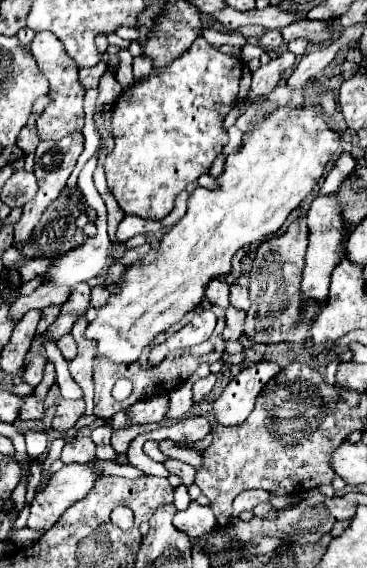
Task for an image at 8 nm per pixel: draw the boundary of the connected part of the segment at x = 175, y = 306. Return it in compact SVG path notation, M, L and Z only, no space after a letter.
M311 80L311 82L307 84L307 88L305 88L303 106L299 106L299 108L293 108L293 106L277 106L277 108L273 108L273 110L267 114L265 120L257 122L255 130L249 132L249 136L245 134L245 138L243 138L243 148L241 148L239 152L227 156L225 172L217 178L219 186L217 186L215 190L197 188L197 190L189 196L189 204L187 204L189 208L187 208L187 214L185 214L185 216L183 216L173 228L169 228L169 230L163 234L163 240L161 240L159 250L151 250L143 260L139 260L139 262L135 262L135 264L131 264L131 266L127 268L127 272L125 272L125 276L123 276L123 282L121 282L121 284L123 284L123 286L121 286L121 292L119 292L117 296L109 298L109 302L99 310L97 318L87 326L85 338L97 340L97 354L111 358L115 364L129 364L129 362L139 360L139 354L141 354L143 346L147 346L147 344L149 344L159 332L163 332L163 330L171 328L173 324L177 324L177 322L183 318L185 312L189 312L191 308L195 308L195 306L201 302L201 298L205 296L205 286L209 284L209 280L211 280L213 276L217 276L217 274L229 274L229 272L231 272L231 258L233 258L233 254L235 254L237 250L241 250L245 244L261 242L261 240L265 240L267 236L275 234L275 232L283 226L283 222L287 220L287 216L289 216L289 214L291 214L291 212L293 212L293 210L295 210L295 208L297 208L297 206L299 206L299 204L301 204L301 202L303 202L313 190L315 190L315 186L319 184L319 180L321 180L321 176L323 176L323 172L325 172L327 162L331 160L333 152L335 152L337 146L339 146L339 134L337 134L335 130L329 128L329 124L327 124L327 120L325 120L325 114L323 114L321 106L315 104L315 96L319 96L319 92L321 92L323 88L325 88L325 86L323 86L323 80Z

